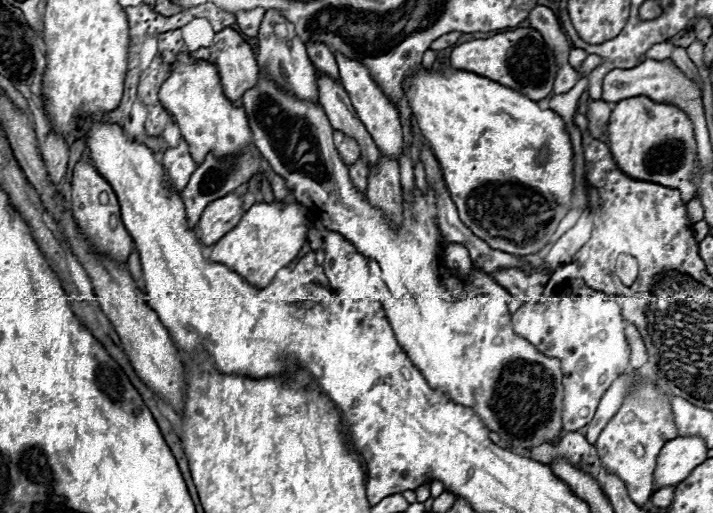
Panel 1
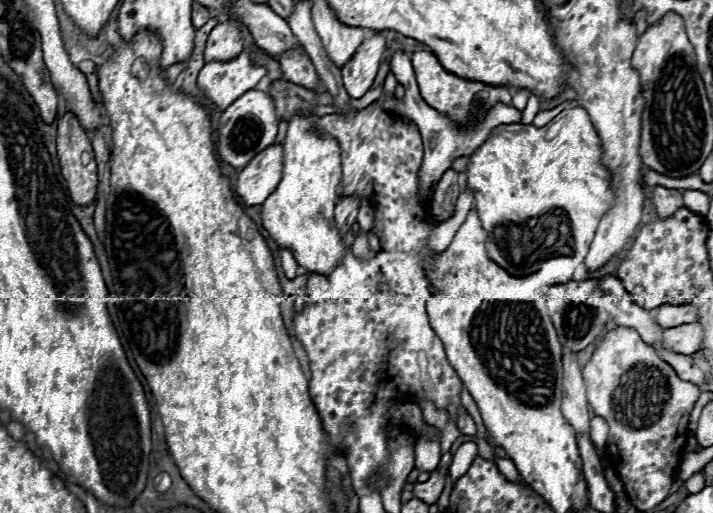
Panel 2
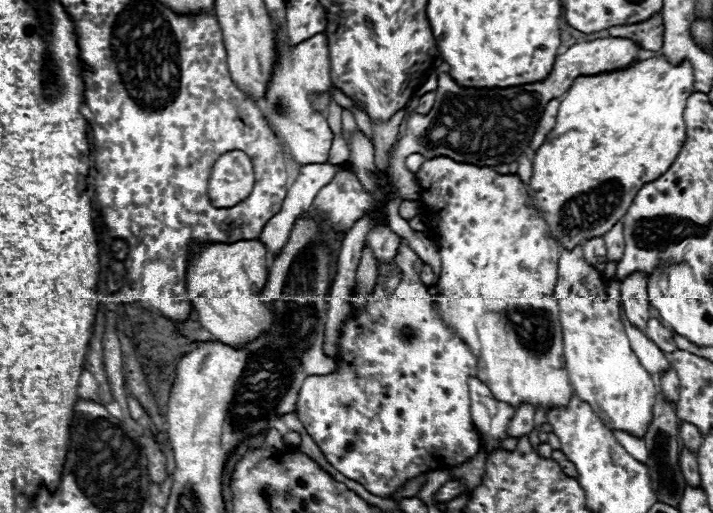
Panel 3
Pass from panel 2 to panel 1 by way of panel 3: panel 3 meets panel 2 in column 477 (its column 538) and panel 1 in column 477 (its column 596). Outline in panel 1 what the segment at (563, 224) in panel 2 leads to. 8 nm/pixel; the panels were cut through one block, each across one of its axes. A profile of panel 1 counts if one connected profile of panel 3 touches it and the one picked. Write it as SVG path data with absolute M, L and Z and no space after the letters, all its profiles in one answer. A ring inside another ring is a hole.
M420 66L404 80L404 92L426 142L440 162L462 222L496 250L514 256L540 252L548 244L558 222L566 216L568 202L572 202L574 150L564 120L552 110L542 110L534 100L528 100L516 90L466 70L454 70L446 76L440 70L426 70ZM542 146L550 148L546 162L538 162Z

